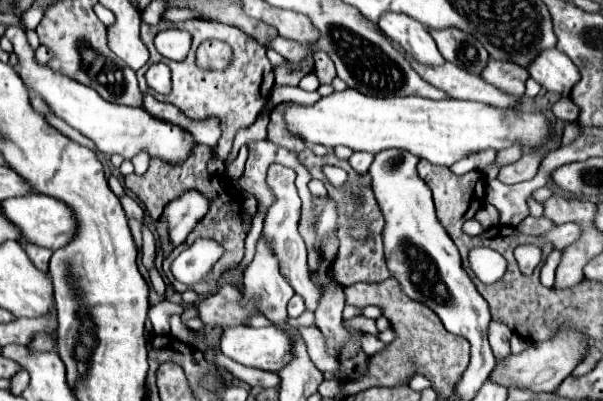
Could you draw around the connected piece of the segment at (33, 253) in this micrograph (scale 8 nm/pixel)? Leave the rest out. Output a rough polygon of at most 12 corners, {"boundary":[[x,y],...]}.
{"boundary":[[25,244],[29,260],[47,270],[53,250]]}

